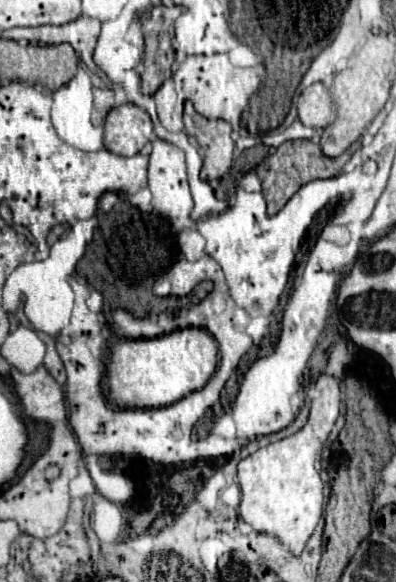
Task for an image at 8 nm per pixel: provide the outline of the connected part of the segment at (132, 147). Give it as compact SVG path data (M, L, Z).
M126 103L114 107L104 123L104 147L116 155L132 157L152 139L152 121L144 109Z

